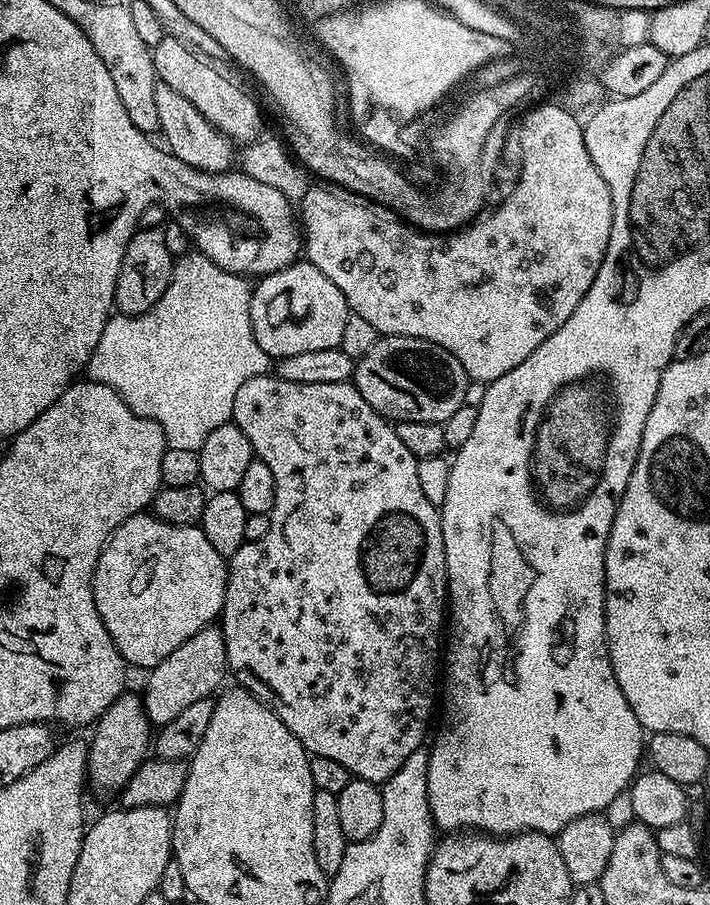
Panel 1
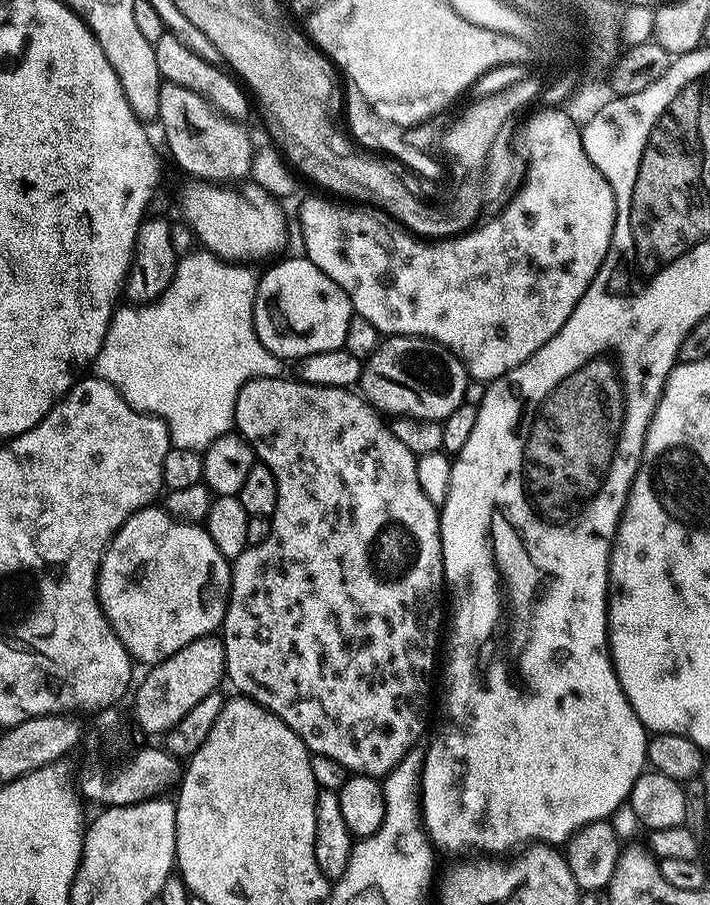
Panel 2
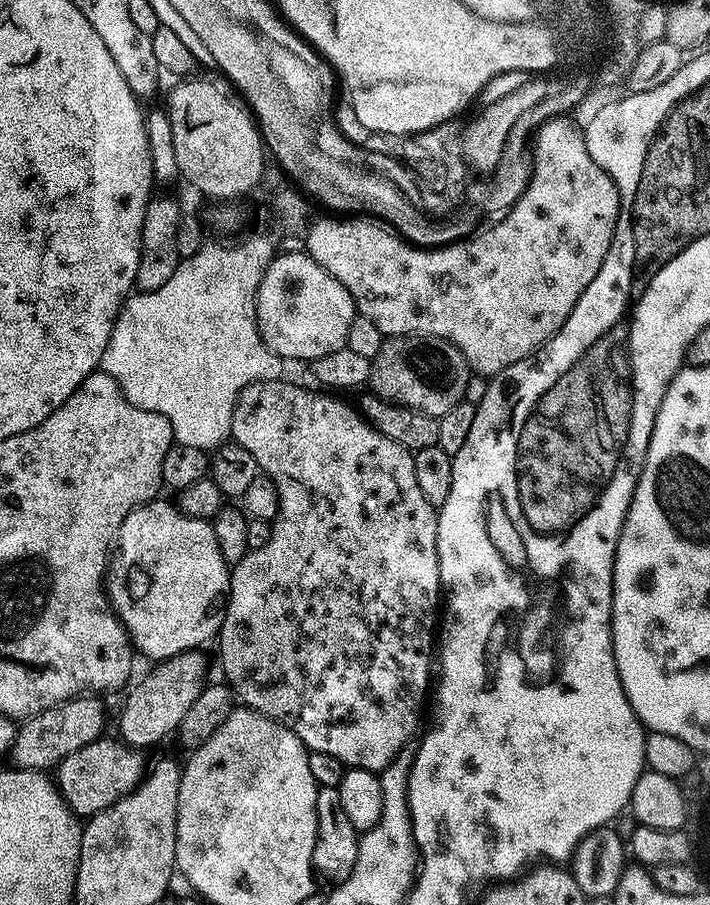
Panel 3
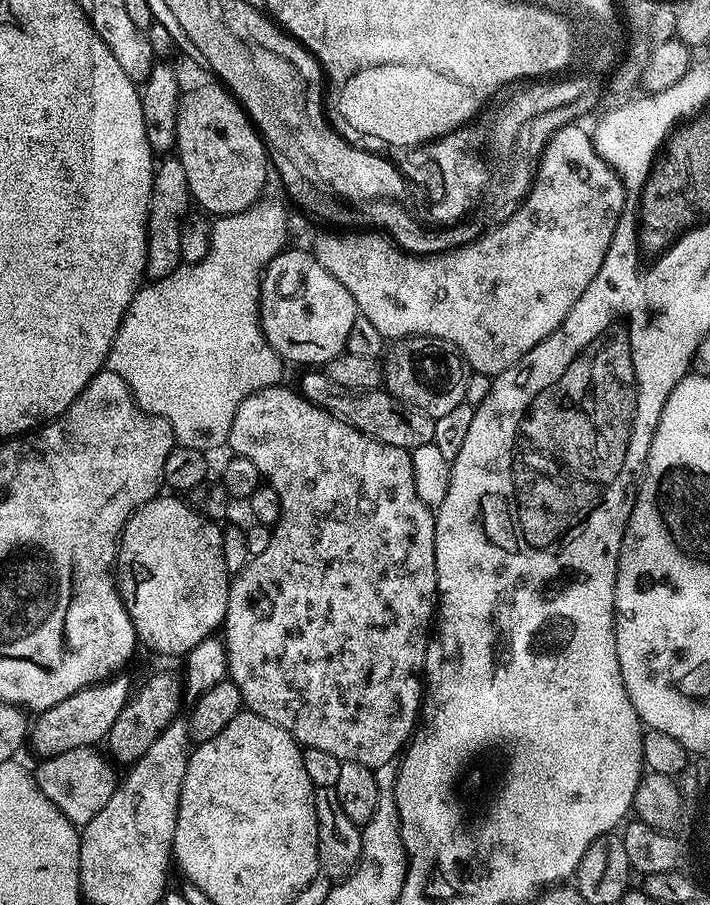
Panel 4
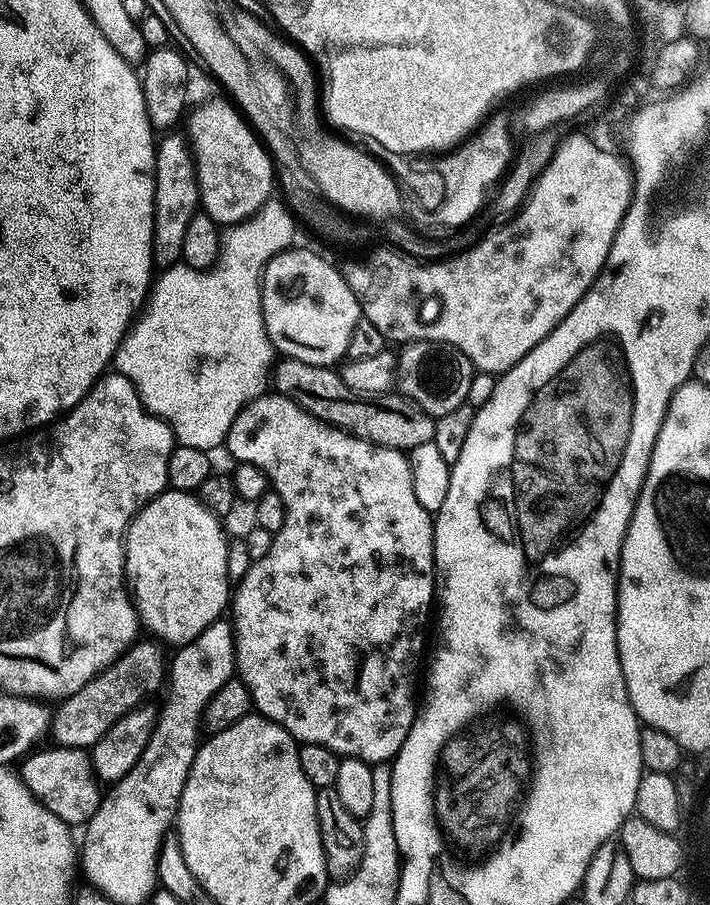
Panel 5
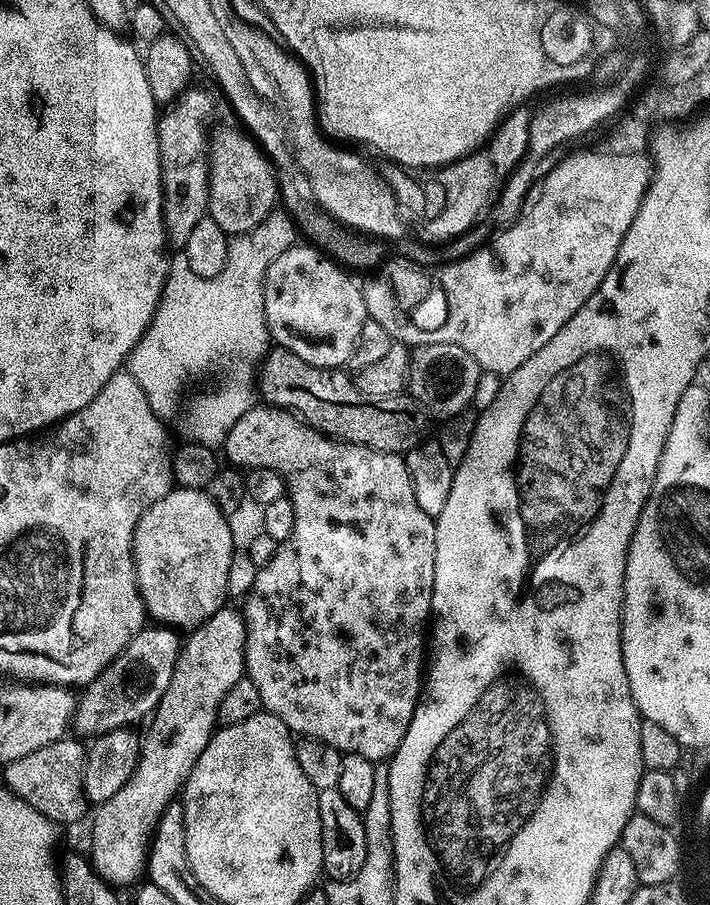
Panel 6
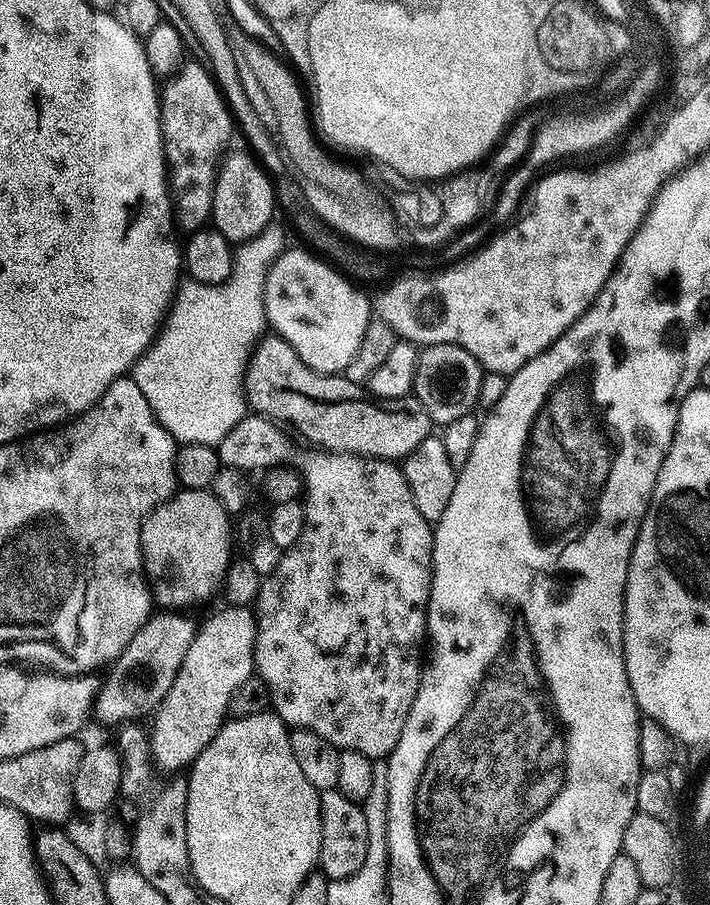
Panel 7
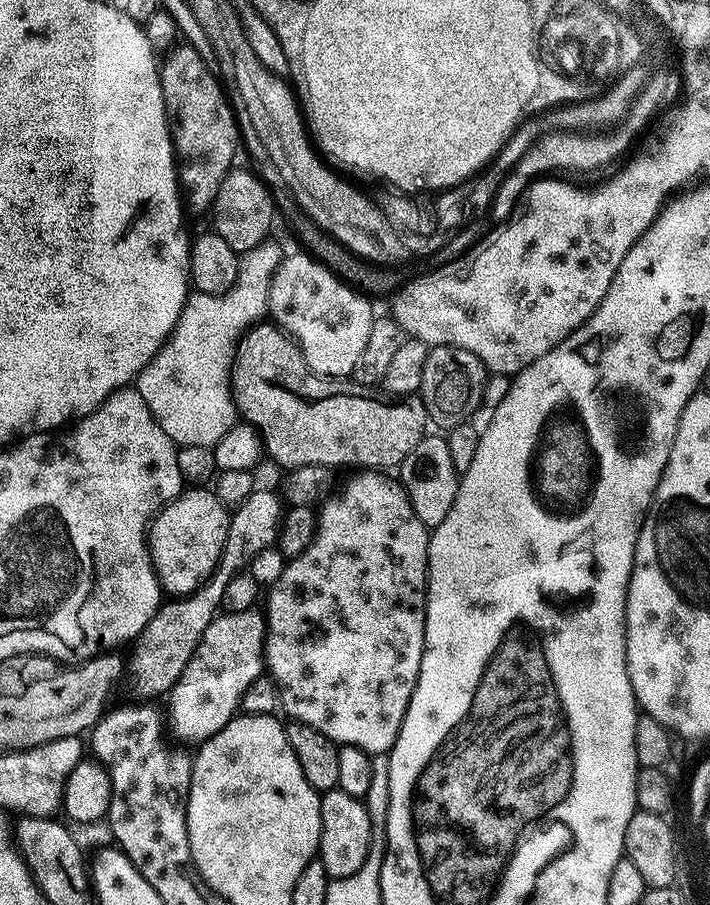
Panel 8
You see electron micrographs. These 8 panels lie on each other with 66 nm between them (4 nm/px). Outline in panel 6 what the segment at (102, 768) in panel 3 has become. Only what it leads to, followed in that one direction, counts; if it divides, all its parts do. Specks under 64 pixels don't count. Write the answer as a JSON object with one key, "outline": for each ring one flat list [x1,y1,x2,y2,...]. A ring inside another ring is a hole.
{"outline":[[65,738,50,742,50,746,42,746,42,750,34,750,34,754,26,754,13,760,3,769,4,780,8,791,24,800,29,807,47,818,60,824,72,824,84,816,84,758,85,745]]}

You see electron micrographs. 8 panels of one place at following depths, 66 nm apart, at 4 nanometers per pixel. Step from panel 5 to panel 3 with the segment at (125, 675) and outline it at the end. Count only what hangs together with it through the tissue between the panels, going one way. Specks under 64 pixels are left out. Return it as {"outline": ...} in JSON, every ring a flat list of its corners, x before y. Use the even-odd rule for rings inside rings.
{"outline":[[81,694,75,700,55,704,37,716,27,717,19,725,14,745,14,757,21,769,48,770,70,754,85,748,90,742,101,739,104,728,104,704,92,694]]}

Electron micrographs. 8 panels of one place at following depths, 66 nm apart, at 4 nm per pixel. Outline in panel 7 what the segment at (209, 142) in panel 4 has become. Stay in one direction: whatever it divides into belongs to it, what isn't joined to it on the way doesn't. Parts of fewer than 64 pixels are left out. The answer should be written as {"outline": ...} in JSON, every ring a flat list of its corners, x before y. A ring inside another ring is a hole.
{"outline":[[229,151,220,161,220,172,214,186,214,206,210,220,216,231,221,232,229,244,242,245,273,223,272,211,275,213,277,208,273,177,268,177,256,165,254,157,244,152]]}

